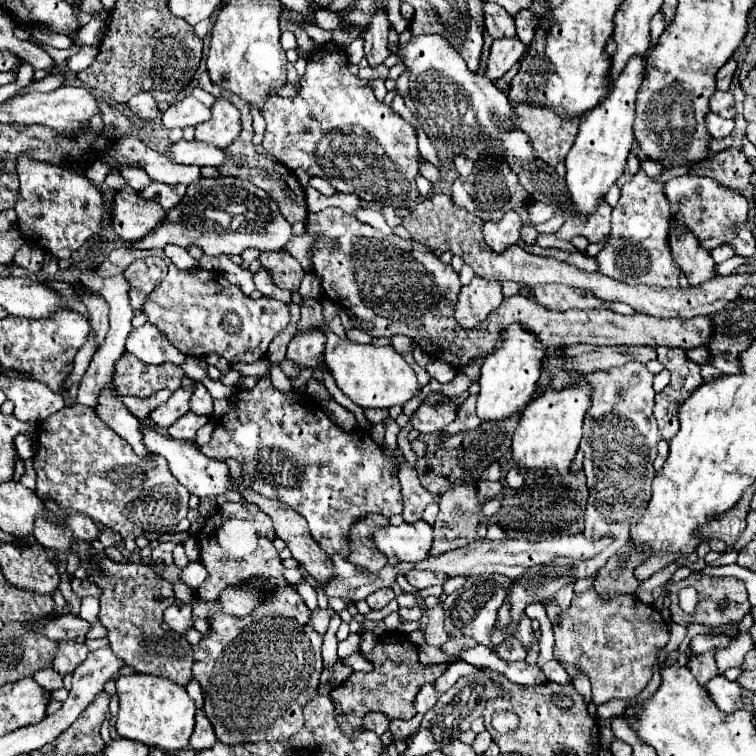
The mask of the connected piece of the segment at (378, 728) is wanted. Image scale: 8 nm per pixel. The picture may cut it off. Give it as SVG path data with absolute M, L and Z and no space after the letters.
M368 713L364 719L364 727L368 731L374 731L376 735L382 735L388 731L388 717L384 713Z

